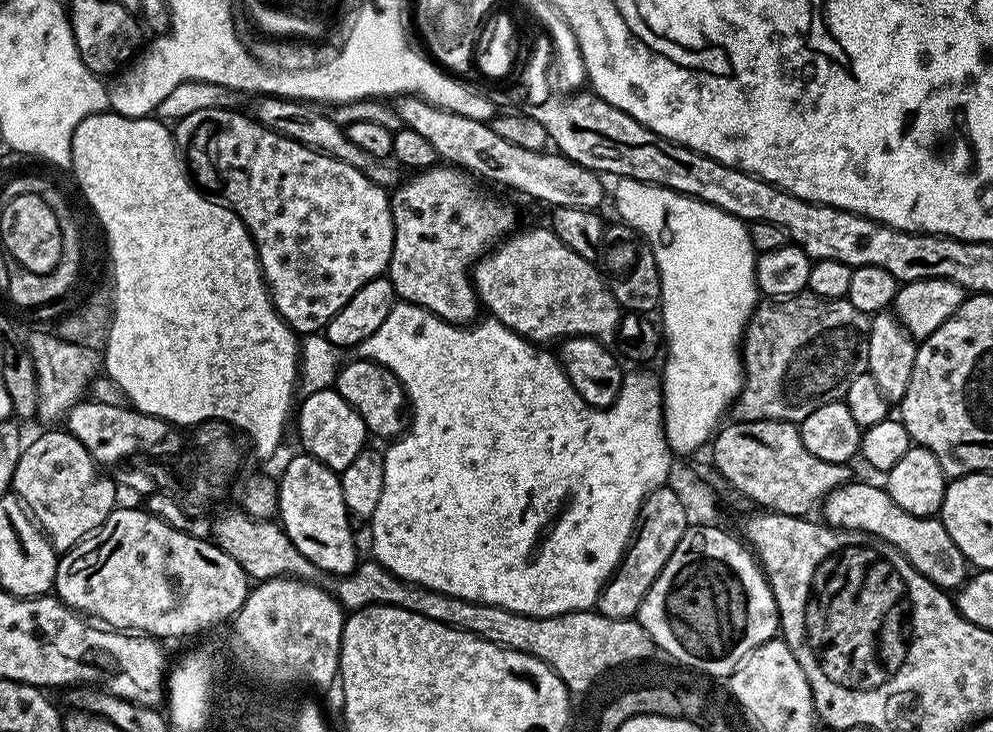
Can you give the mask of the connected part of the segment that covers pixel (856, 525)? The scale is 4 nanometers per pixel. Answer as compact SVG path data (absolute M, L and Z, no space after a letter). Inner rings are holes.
M851 481L840 488L831 492L822 505L823 511L826 510L825 523L829 527L838 528L841 531L860 531L879 537L880 540L892 544L897 552L903 553L907 560L919 570L932 584L938 585L945 590L959 589L960 585L968 579L970 575L970 565L968 559L958 550L954 538L946 530L944 523L939 517L925 517L911 515L908 511L894 503L890 498L887 489L868 484L866 482Z

